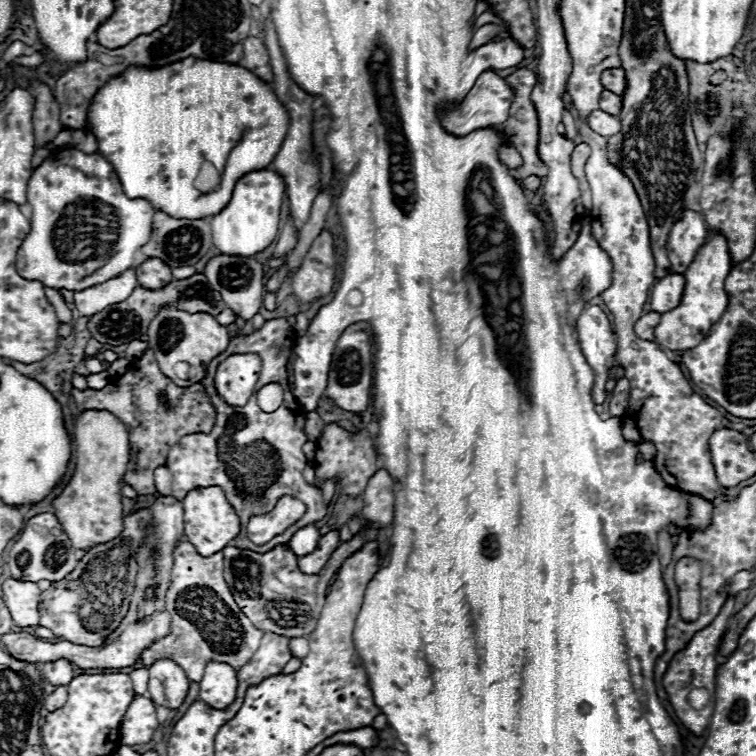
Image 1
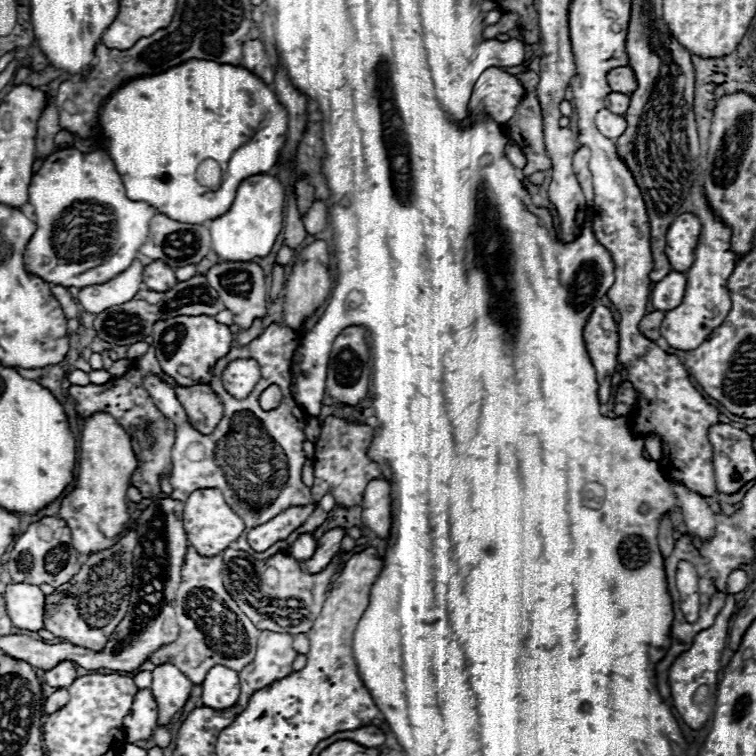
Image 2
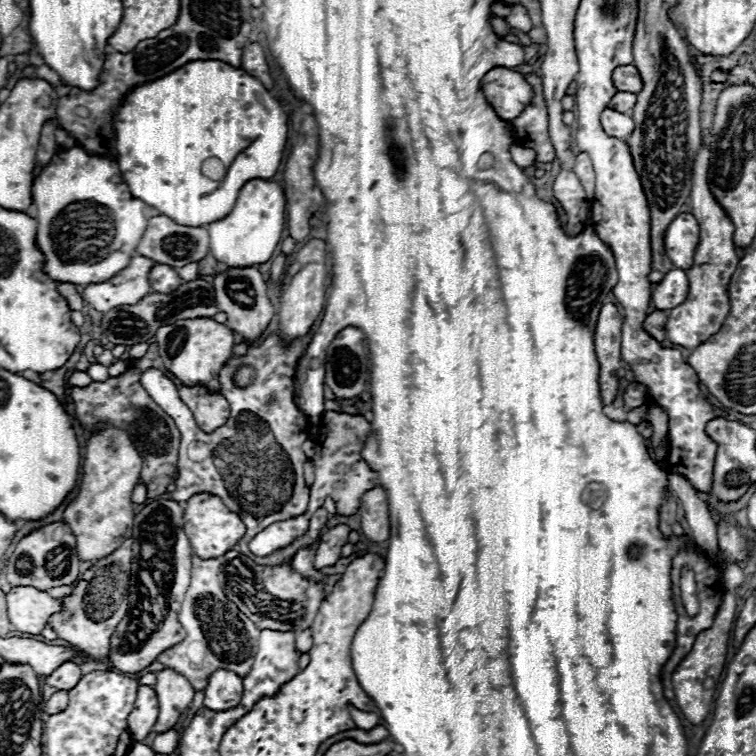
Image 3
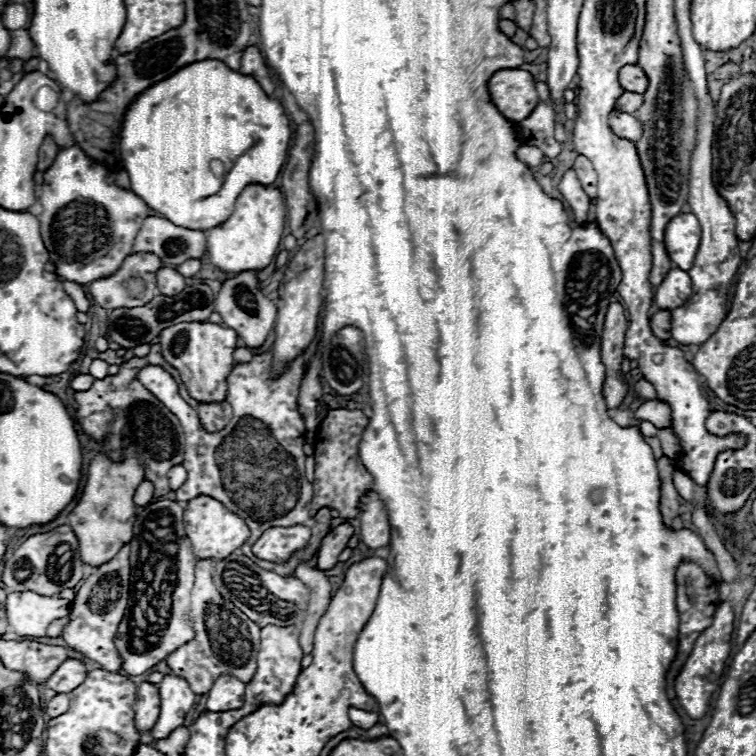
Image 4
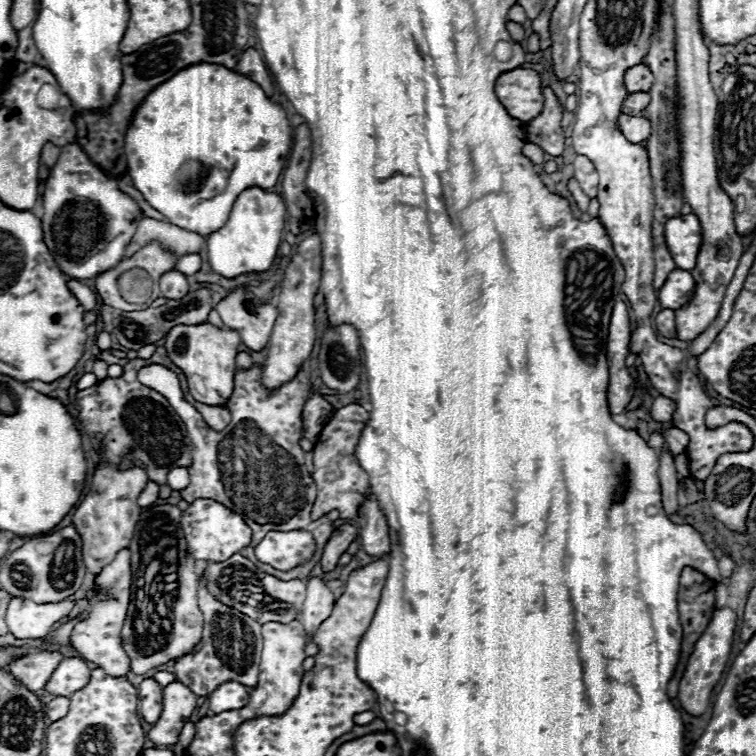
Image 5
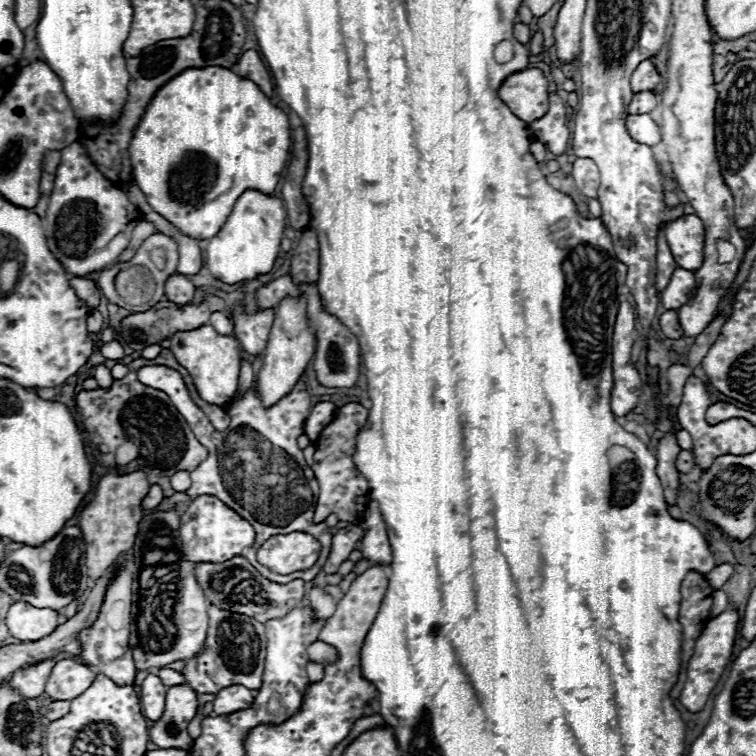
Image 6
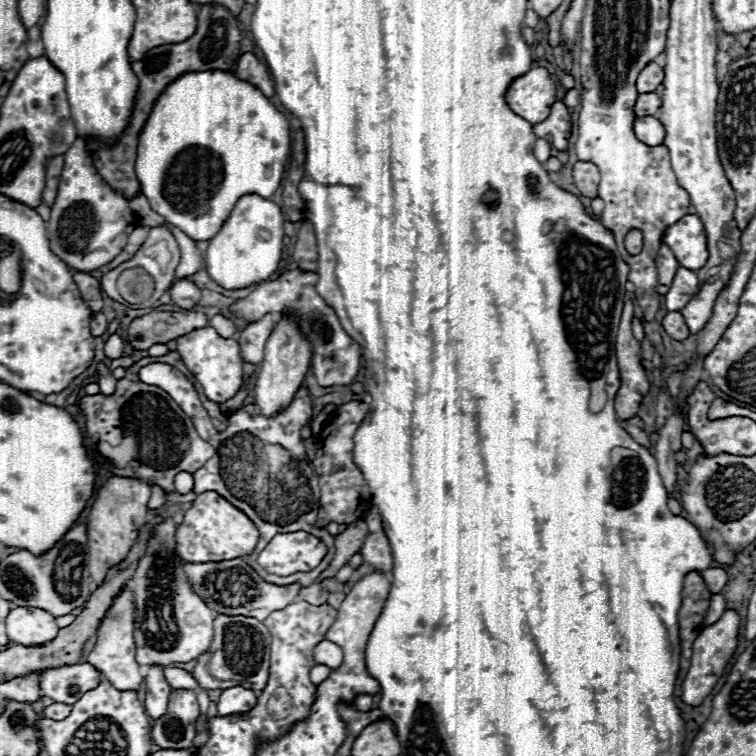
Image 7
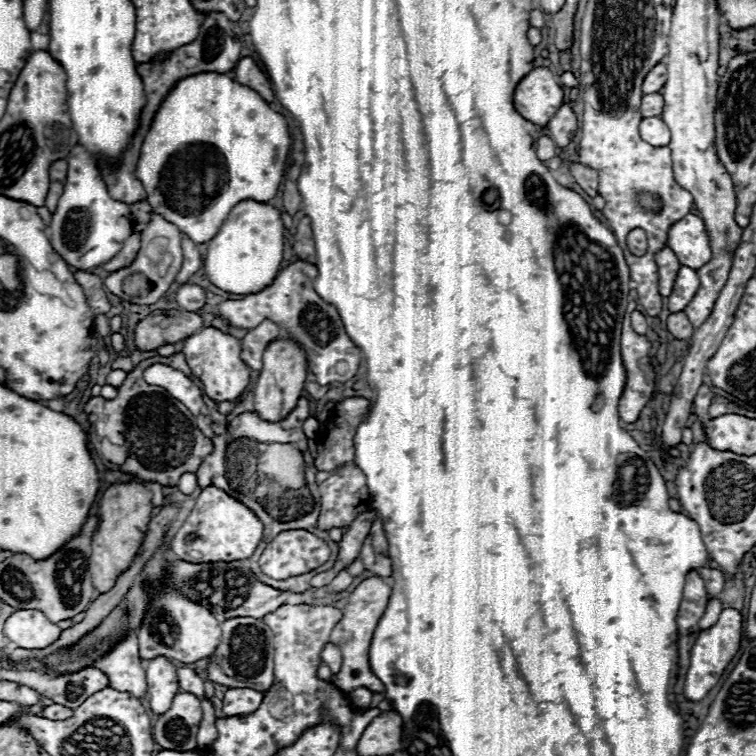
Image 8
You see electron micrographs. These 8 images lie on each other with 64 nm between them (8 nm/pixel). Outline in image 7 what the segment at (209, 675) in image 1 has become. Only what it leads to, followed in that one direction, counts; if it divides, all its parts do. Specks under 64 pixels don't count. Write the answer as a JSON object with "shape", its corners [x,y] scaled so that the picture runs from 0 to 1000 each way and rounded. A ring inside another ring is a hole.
{"shape":[[[307,907],[294,913],[291,923],[288,923],[288,947],[304,947],[304,944],[315,944],[315,942],[328,942],[339,934],[339,915],[320,910],[320,907]]]}

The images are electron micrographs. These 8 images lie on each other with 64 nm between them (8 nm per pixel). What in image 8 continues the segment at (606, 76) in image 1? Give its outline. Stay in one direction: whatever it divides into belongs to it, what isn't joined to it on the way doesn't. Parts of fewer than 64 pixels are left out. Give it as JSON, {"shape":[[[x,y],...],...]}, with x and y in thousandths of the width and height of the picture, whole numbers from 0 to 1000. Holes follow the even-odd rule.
{"shape":[[[868,85],[862,90],[862,95],[857,95],[857,101],[852,101],[849,108],[849,122],[852,124],[862,124],[862,122],[873,122],[873,116],[881,108],[881,87],[878,85]]]}

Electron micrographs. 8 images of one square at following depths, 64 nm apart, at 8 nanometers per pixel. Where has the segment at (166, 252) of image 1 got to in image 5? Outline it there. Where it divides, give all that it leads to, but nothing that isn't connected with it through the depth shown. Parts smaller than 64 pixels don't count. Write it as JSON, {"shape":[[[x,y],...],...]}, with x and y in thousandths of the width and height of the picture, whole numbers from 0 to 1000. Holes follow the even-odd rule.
{"shape":[[[190,288],[190,291],[185,291],[175,320],[169,323],[164,341],[172,341],[177,333],[183,333],[185,328],[190,328],[198,320],[212,320],[214,328],[222,328],[222,333],[228,333],[228,339],[233,339],[233,344],[235,344],[238,339],[243,339],[249,333],[265,336],[270,331],[272,315],[259,307],[241,304],[225,294]]]}

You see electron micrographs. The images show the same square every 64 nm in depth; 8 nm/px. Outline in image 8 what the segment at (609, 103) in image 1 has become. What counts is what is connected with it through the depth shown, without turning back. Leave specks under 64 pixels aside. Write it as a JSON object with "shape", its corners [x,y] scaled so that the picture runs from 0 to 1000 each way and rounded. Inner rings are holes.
{"shape":[[[852,124],[849,127],[849,135],[847,135],[847,151],[852,156],[860,156],[860,153],[873,153],[878,143],[878,130],[873,124]]]}

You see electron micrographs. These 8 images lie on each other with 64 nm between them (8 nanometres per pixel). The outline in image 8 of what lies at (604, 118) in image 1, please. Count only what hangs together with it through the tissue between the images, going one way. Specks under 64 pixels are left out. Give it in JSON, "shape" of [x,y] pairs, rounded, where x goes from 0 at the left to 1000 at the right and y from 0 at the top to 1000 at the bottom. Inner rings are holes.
{"shape":[[[868,153],[849,156],[844,172],[847,172],[847,183],[862,193],[881,193],[886,188],[884,167]]]}

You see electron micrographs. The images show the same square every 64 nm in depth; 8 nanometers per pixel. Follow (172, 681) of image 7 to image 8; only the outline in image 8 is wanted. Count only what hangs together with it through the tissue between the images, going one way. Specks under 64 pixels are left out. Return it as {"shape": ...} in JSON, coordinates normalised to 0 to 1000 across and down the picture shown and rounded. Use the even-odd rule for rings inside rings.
{"shape":[[[235,884],[233,886],[233,894],[235,894],[235,907],[243,915],[259,918],[259,921],[265,921],[265,926],[270,923],[270,899],[265,897],[265,892],[259,892],[251,884]]]}

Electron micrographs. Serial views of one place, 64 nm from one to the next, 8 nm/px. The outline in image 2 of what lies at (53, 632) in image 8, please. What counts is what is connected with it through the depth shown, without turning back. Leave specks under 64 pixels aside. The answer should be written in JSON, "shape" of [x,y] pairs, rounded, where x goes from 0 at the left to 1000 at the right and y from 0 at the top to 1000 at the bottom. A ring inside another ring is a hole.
{"shape":[[[11,772],[5,783],[11,815],[21,831],[53,833],[58,828],[58,783],[45,772]]]}

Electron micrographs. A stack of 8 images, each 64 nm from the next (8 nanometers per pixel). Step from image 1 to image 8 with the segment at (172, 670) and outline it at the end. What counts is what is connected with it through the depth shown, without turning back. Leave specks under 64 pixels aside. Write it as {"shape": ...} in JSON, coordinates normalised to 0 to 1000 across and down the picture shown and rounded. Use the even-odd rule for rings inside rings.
{"shape":[[[235,915],[228,923],[228,934],[209,950],[201,963],[204,981],[217,992],[251,995],[259,992],[259,971],[267,950],[267,934],[262,921],[251,915]]]}

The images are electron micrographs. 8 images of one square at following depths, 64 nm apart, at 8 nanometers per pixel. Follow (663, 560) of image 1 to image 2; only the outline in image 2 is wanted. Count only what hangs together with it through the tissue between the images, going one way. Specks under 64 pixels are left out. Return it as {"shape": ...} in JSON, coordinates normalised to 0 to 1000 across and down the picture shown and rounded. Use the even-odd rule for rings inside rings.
{"shape":[[[878,683],[873,690],[873,704],[870,704],[870,722],[876,730],[876,738],[881,741],[889,728],[892,728],[892,709],[889,709],[889,693],[886,693],[886,683]]]}

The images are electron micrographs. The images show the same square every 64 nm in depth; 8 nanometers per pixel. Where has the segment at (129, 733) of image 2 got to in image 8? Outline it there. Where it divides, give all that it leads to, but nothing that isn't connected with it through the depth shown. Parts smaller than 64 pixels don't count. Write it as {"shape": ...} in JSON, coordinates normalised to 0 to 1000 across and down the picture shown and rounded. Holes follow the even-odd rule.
{"shape":[[[214,868],[198,873],[193,878],[193,905],[196,905],[193,915],[196,937],[204,944],[217,944],[225,937],[228,923],[238,915],[233,899],[233,884],[228,881],[228,876],[222,876]]]}

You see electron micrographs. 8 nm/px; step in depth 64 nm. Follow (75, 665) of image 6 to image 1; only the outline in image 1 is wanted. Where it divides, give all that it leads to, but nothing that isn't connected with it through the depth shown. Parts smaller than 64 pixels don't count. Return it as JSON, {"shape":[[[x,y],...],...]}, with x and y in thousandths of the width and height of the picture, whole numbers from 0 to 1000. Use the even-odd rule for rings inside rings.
{"shape":[[[74,873],[74,876],[56,878],[56,894],[71,907],[87,907],[98,897],[95,878],[90,873]]]}

